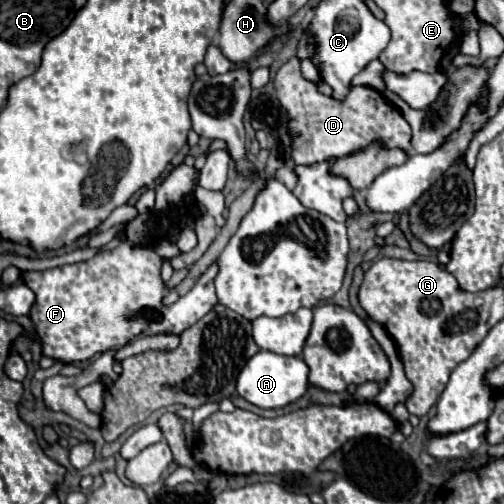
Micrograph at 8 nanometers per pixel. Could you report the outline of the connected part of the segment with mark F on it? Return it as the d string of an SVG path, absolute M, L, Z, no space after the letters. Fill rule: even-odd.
M122 241L116 249L102 251L88 261L22 273L24 285L36 295L28 317L36 327L42 353L60 363L78 363L88 361L96 353L120 349L142 335L180 335L198 323L218 303L214 291L218 265L210 265L184 297L166 307L162 304L165 292L160 275L162 263L152 247ZM144 311L150 311L148 321L142 319Z

